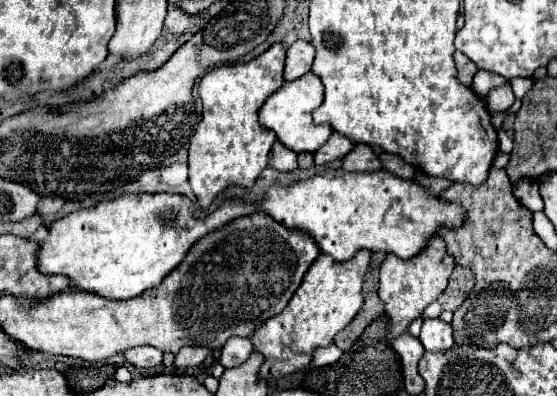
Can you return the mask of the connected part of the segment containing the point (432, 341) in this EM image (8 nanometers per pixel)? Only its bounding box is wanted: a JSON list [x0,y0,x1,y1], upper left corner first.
[420,318,454,352]

